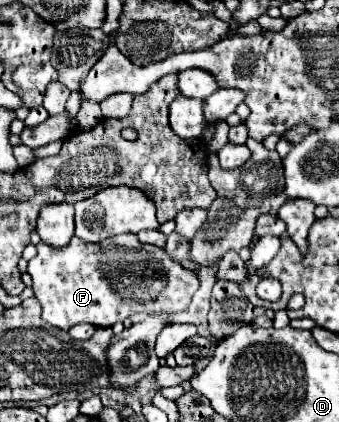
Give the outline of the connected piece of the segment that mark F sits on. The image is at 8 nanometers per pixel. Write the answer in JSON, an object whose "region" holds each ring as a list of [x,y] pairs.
{"region":[[[134,234],[116,236],[108,244],[92,248],[78,238],[60,250],[38,244],[38,254],[28,262],[26,272],[32,278],[34,296],[42,306],[42,320],[60,330],[70,330],[80,322],[112,326],[114,322],[122,322],[138,312],[174,314],[186,310],[198,290],[198,276],[194,272],[172,262],[164,254],[164,247],[160,250],[156,246],[140,244]]]}

